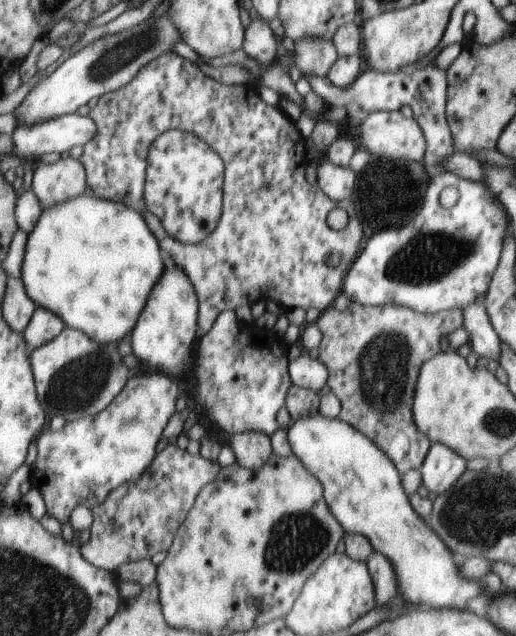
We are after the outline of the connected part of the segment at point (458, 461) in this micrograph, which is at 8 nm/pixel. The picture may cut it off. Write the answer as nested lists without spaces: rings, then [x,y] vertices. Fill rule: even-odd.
[[[432,443],[424,466],[419,468],[421,484],[424,484],[432,494],[444,494],[452,490],[461,479],[464,468],[466,468],[466,462],[460,453],[454,452],[446,445]]]

